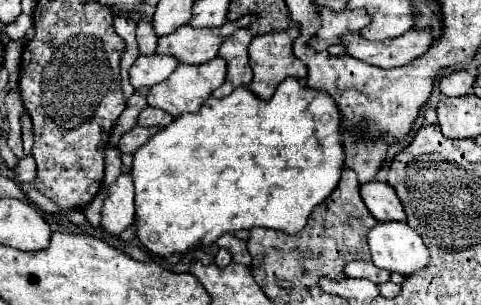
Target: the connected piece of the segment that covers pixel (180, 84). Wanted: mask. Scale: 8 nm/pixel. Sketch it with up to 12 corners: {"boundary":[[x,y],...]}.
{"boundary":[[221,57],[177,69],[147,93],[173,117],[195,113],[223,85]]}

